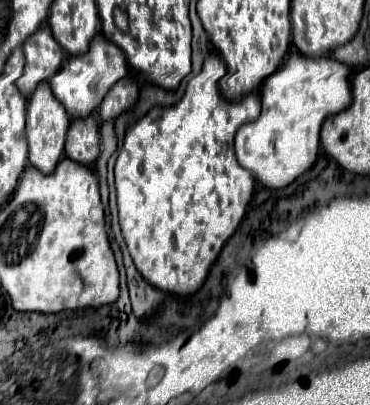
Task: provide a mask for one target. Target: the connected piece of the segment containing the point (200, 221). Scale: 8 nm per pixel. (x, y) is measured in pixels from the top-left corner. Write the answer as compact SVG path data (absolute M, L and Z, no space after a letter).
M218 53L208 55L202 69L188 77L188 87L176 105L152 107L142 119L126 129L124 145L114 167L120 229L134 265L150 285L178 295L192 295L200 289L210 265L240 225L254 193L254 177L236 163L232 139L240 125L256 119L260 113L260 99L248 93L238 101L226 101L218 87L224 71L222 57Z

